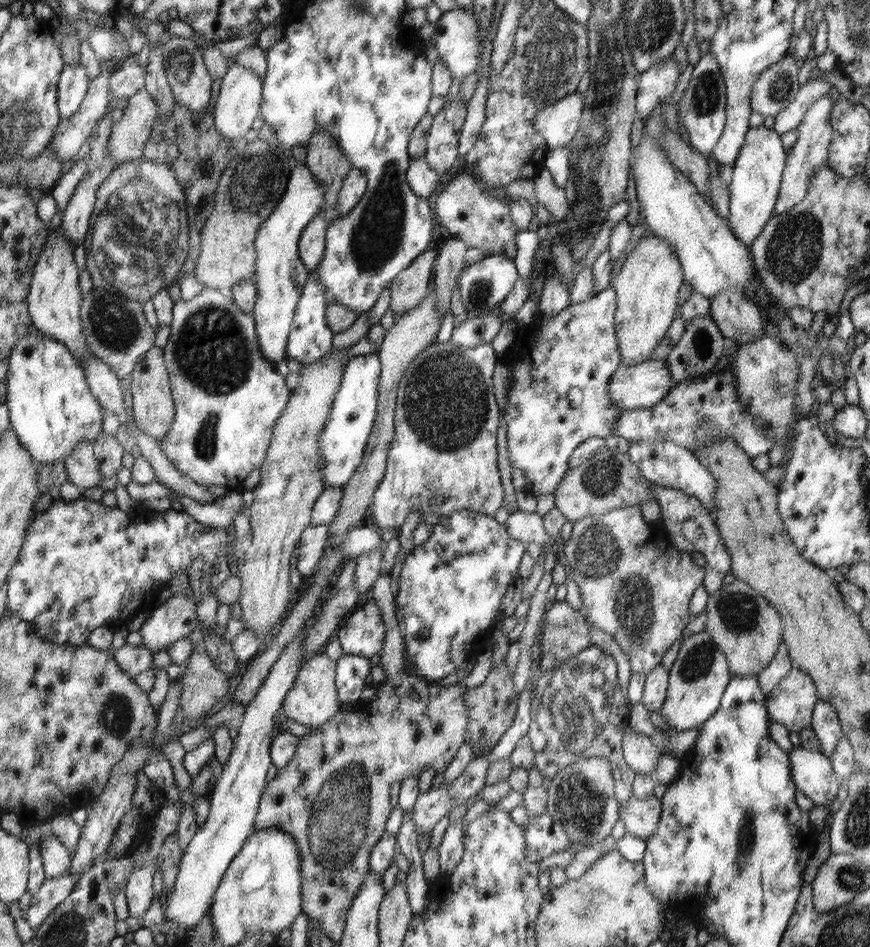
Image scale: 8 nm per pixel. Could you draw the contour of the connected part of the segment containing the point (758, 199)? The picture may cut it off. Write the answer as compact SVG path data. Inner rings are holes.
M762 125L758 128L750 127L745 136L745 144L740 155L734 160L732 182L729 186L729 215L727 220L730 228L738 235L738 239L746 246L752 244L766 228L766 223L772 219L772 208L776 205L778 188L782 170L785 170L786 148L780 139L781 134Z

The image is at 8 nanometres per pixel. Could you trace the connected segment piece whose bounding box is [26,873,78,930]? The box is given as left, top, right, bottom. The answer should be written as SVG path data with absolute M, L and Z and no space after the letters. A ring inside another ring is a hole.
M66 874L47 879L42 887L32 895L32 901L26 919L32 929L37 930L52 914L58 904L61 904L73 892L78 877Z

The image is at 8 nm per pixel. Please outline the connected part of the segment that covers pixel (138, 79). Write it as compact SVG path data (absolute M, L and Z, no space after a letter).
M130 56L124 60L110 76L110 102L114 105L116 98L124 97L127 100L134 96L139 90L144 89L144 78L146 68L138 63L138 57Z

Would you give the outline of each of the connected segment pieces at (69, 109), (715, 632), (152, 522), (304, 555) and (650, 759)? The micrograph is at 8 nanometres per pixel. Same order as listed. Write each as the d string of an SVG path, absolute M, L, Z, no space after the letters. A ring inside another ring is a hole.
M68 64L62 69L61 82L57 88L61 119L72 117L80 109L89 84L88 72L82 64Z
M734 579L712 593L705 611L708 619L705 630L710 632L718 648L725 653L734 676L757 676L777 654L784 639L785 624L781 613L743 580Z
M85 496L78 498L78 500L66 502L61 498L54 499L50 507L45 512L40 512L30 520L30 528L25 537L25 545L22 547L21 555L13 564L10 571L9 582L6 586L9 593L9 612L16 612L22 620L28 622L30 629L44 637L47 641L69 645L86 645L88 644L88 634L98 626L104 626L108 622L123 622L124 624L130 622L133 618L132 614L136 614L134 610L140 606L140 602L144 600L148 586L154 582L154 588L166 586L168 580L178 571L187 570L191 562L198 556L202 555L204 565L202 566L202 579L210 577L213 574L215 560L223 553L222 548L229 548L230 540L228 534L221 529L206 528L200 521L190 513L184 512L182 509L176 509L170 505L159 506L152 508L151 506L143 507L136 506L130 512L126 512L126 508L108 507L100 501L94 501Z
M328 525L310 526L301 537L301 547L298 548L297 570L306 578L312 576L322 560L322 550L328 542Z
M630 725L622 730L623 757L628 766L641 775L654 775L661 755L650 736L634 731Z

